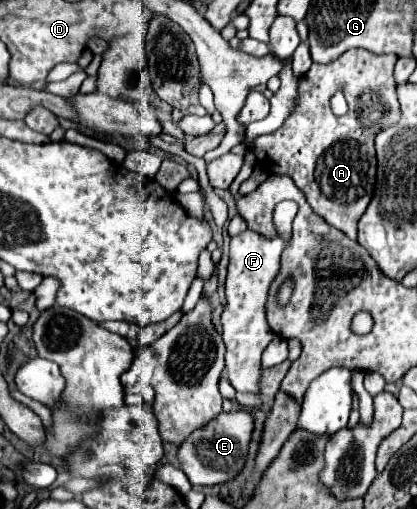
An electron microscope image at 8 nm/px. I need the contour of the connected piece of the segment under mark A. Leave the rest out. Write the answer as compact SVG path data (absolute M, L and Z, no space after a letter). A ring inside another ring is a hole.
M349 49L329 65L313 63L309 73L299 79L299 109L275 133L255 139L257 161L265 161L269 173L289 175L305 193L311 209L349 239L357 239L357 221L373 195L377 171L373 139L379 131L399 121L393 81L397 59L393 53L375 55L365 49ZM341 85L349 111L343 117L335 117L331 97Z

